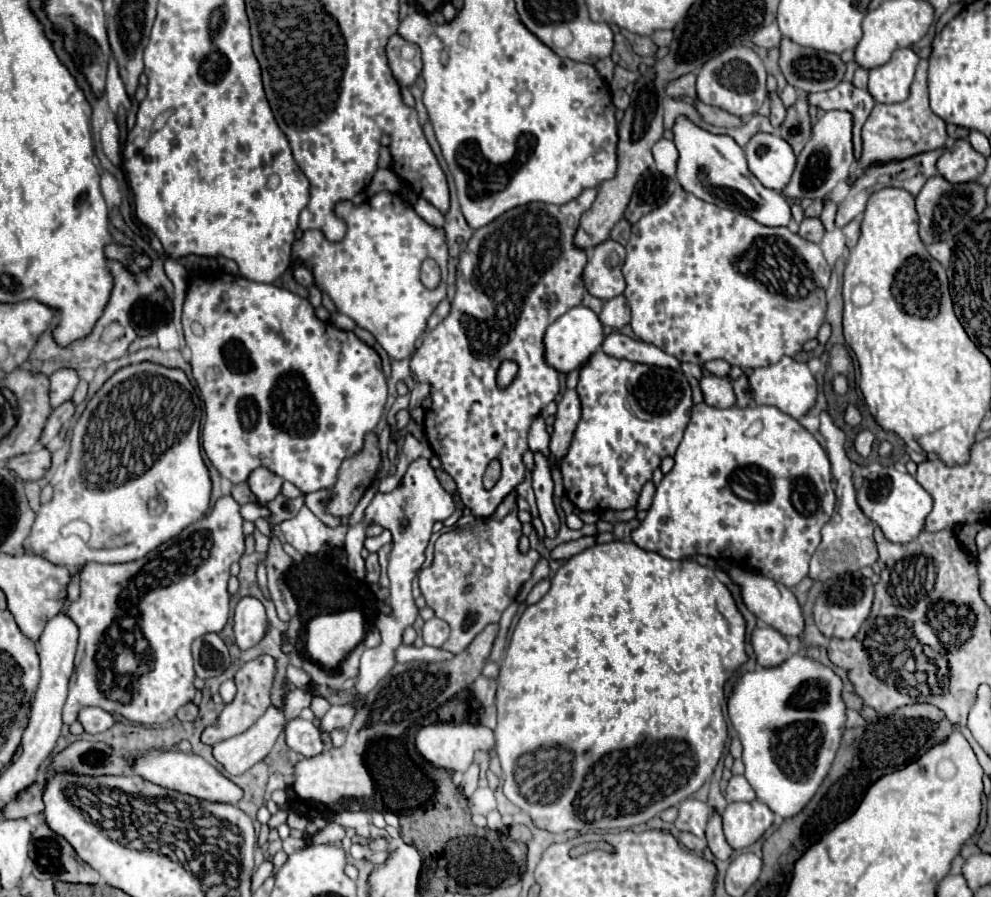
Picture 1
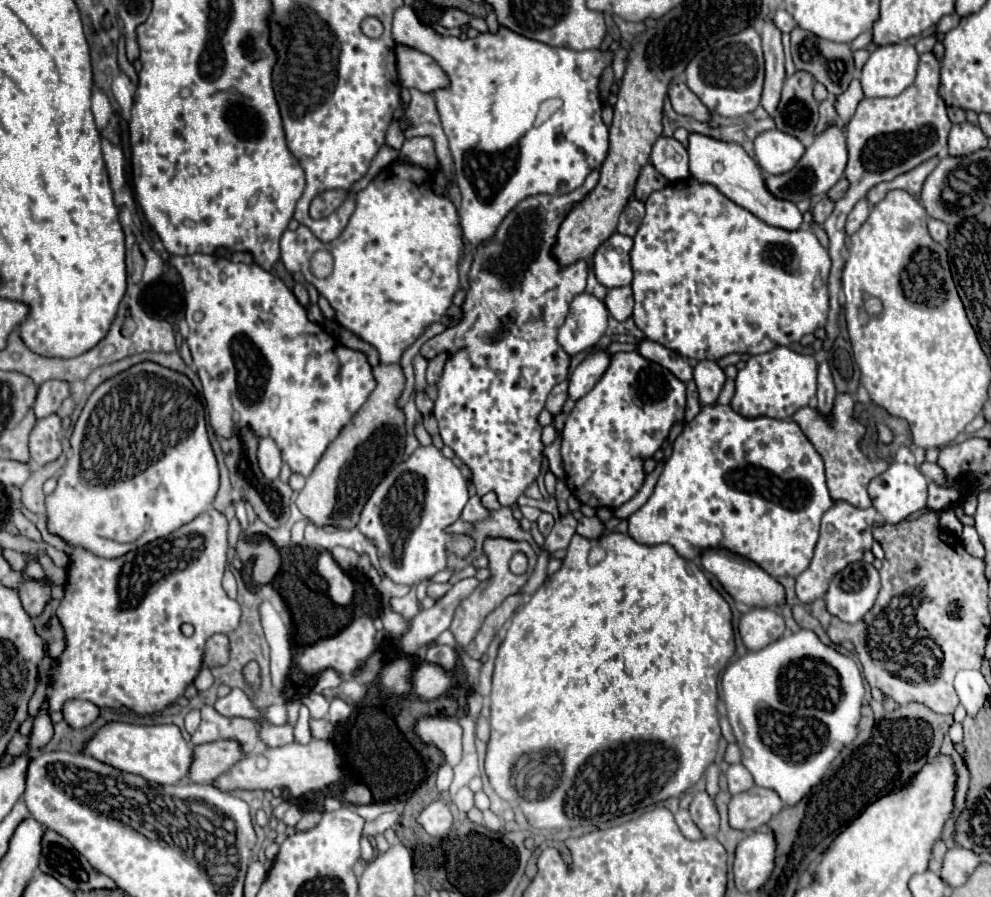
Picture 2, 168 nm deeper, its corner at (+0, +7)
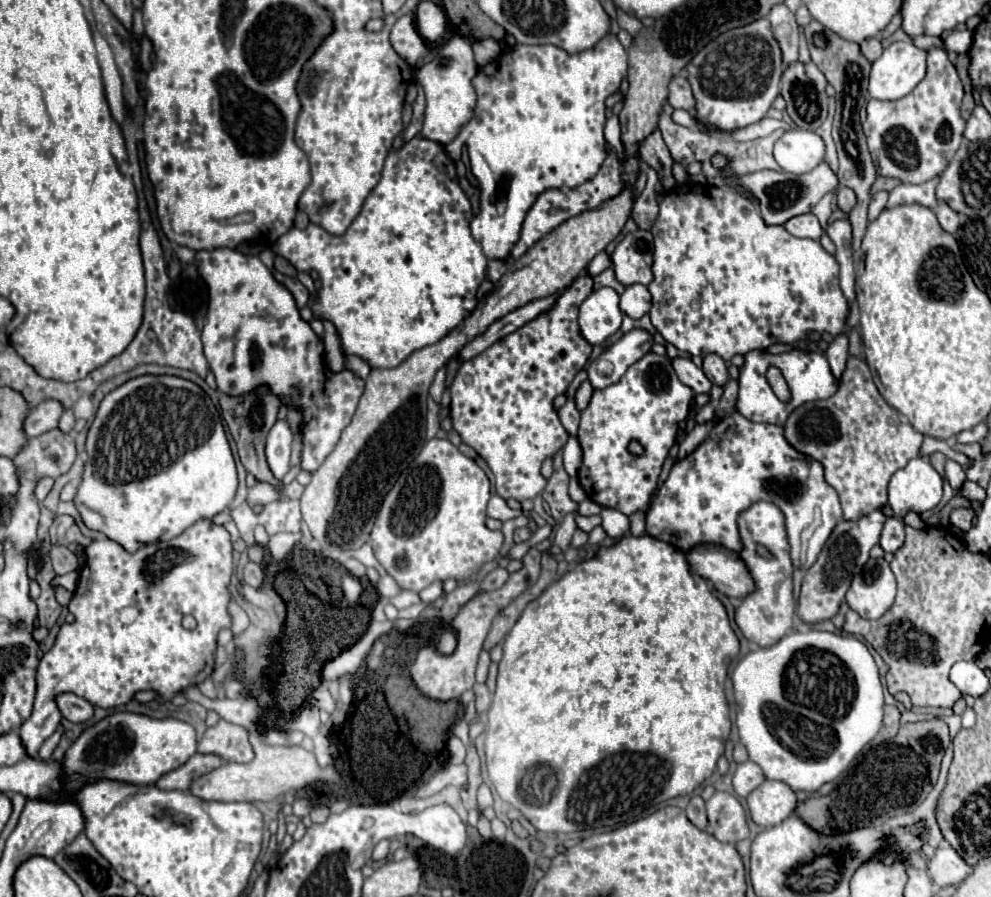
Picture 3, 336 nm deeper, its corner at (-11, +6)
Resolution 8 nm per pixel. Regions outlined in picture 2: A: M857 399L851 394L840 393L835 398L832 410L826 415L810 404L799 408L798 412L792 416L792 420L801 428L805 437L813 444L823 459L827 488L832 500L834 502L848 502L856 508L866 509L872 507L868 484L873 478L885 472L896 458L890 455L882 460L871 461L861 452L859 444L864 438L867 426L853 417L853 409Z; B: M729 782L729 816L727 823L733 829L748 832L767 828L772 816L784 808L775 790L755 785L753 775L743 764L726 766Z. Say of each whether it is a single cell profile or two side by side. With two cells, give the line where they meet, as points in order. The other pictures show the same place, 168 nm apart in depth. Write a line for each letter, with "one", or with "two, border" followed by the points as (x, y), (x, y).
A: one
B: two, border (754, 784), (752, 789), (740, 791), (729, 796)

